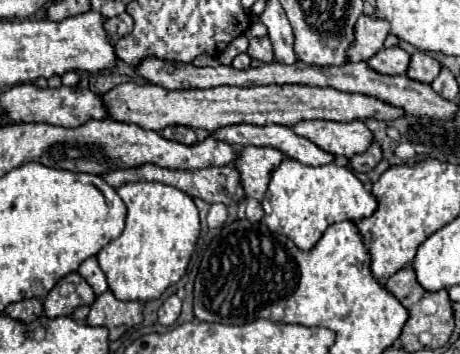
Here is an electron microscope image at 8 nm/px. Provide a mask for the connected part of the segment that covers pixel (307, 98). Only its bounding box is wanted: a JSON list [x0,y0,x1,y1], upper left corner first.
[102,82,404,130]

